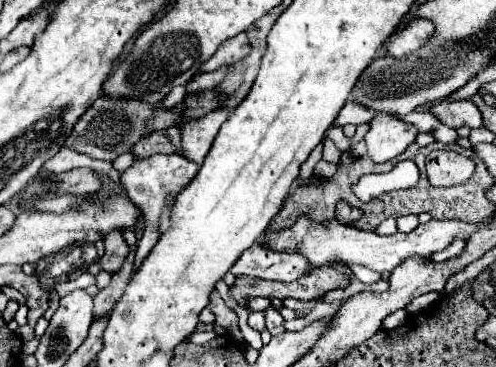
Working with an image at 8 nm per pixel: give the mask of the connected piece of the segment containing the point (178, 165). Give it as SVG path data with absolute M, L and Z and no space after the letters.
M177 153L175 155L153 155L149 159L135 157L133 165L129 169L121 171L119 179L121 179L123 189L127 191L129 199L135 205L139 205L139 209L143 211L143 217L145 217L145 233L135 251L135 269L139 269L139 265L143 263L143 259L149 255L149 251L153 249L153 245L159 239L159 233L155 227L157 227L157 219L163 211L163 205L167 205L167 195L175 197L195 177L197 171L199 171L197 163L191 163L183 155L177 155Z

